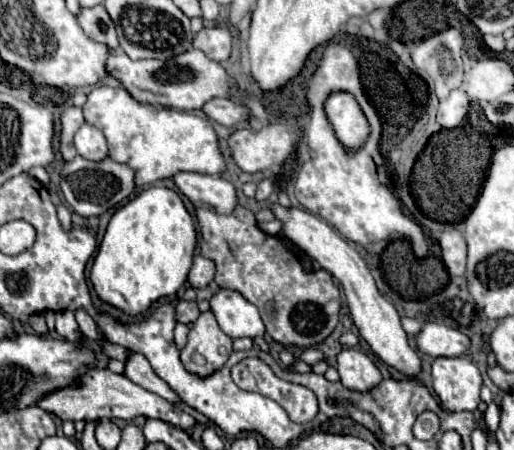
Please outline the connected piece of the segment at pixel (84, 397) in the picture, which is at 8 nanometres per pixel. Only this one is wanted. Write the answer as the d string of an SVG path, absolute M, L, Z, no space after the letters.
M89 369L85 375L81 375L79 385L71 385L61 391L55 391L55 393L47 395L43 401L39 401L37 405L41 409L45 409L47 413L55 413L63 421L79 421L79 419L101 421L101 419L109 419L109 417L131 421L131 419L143 415L147 419L161 419L173 427L183 429L183 431L189 431L197 423L181 407L175 407L173 403L165 401L163 397L129 381L125 375L117 375L109 369Z

